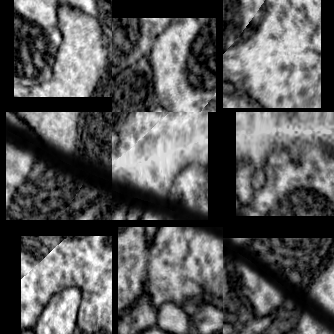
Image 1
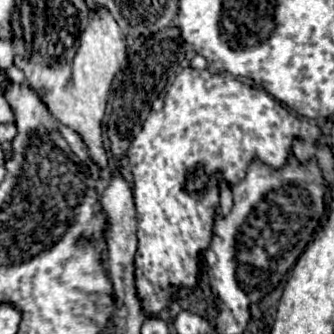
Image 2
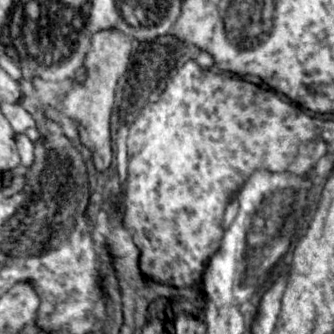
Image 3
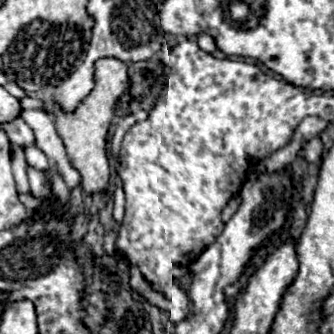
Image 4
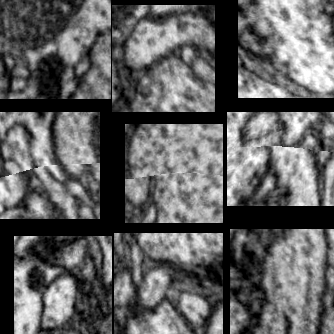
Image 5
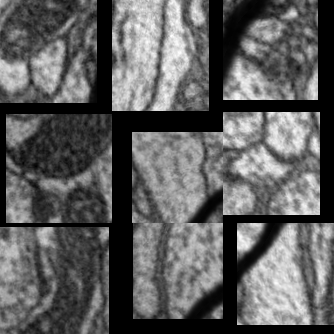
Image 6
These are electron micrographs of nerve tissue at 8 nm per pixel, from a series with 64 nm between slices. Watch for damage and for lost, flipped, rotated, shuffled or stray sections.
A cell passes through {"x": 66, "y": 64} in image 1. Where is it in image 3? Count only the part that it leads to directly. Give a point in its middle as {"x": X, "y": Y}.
{"x": 90, "y": 101}

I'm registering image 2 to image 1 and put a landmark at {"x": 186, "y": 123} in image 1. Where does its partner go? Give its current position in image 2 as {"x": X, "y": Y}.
{"x": 211, "y": 109}

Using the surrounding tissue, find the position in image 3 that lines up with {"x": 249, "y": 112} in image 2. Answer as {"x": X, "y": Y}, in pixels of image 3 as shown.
{"x": 255, "y": 115}

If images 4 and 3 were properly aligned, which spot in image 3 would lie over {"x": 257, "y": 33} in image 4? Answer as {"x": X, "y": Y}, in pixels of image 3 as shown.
{"x": 257, "y": 49}

